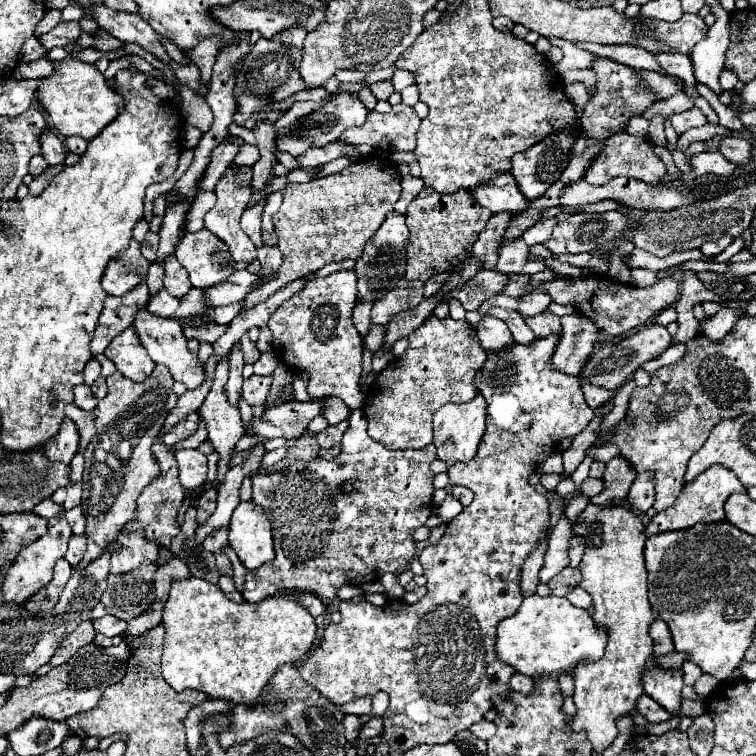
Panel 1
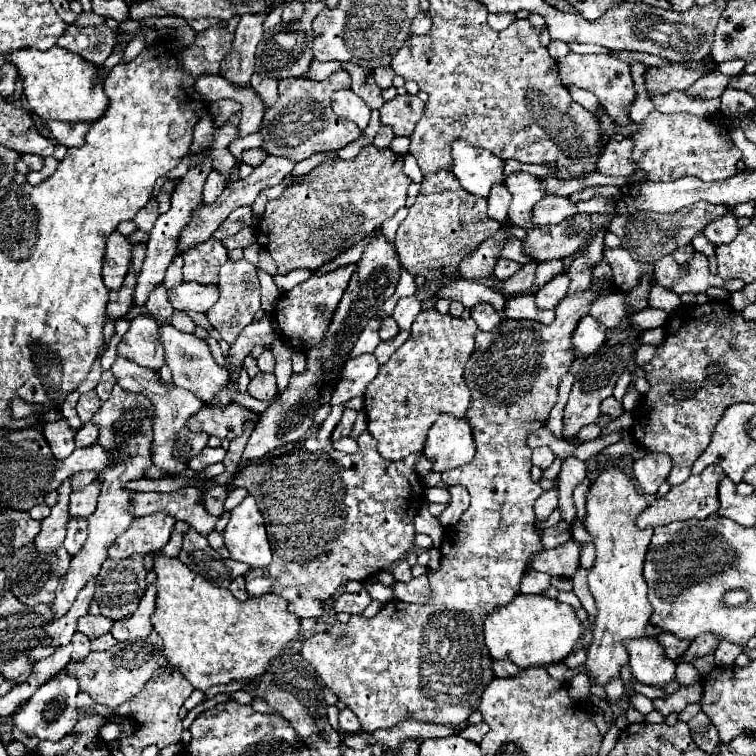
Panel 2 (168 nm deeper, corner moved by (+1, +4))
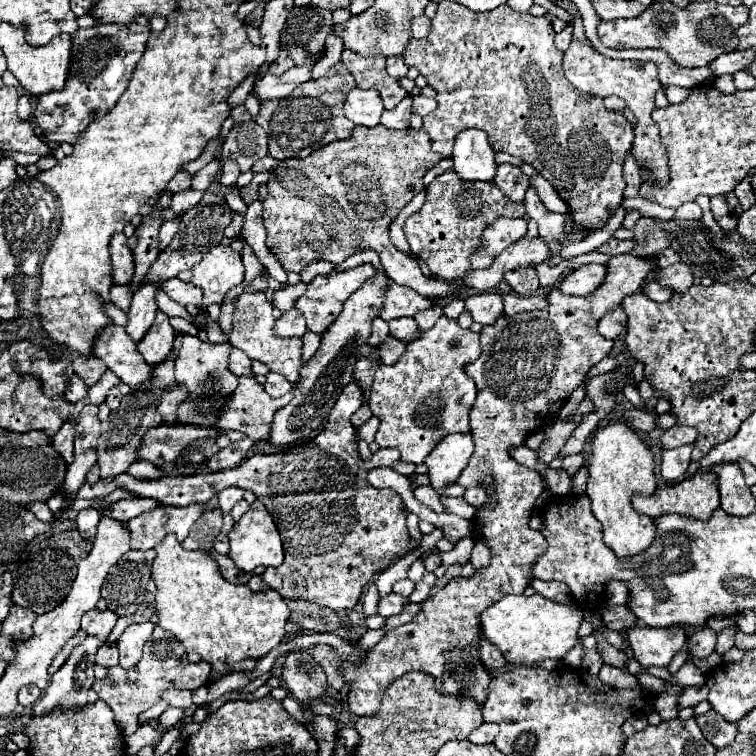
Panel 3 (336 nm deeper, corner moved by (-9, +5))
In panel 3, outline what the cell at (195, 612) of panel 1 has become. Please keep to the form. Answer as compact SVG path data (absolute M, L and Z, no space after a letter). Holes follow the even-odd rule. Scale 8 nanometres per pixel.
M168 534L156 548L156 558L152 564L152 576L156 580L158 592L156 592L156 614L158 624L164 630L172 630L172 634L182 642L186 648L190 662L208 662L212 666L210 680L220 680L220 676L226 676L234 672L236 664L242 660L258 660L266 656L270 650L274 650L284 638L286 638L286 622L290 618L290 610L276 590L266 592L252 592L248 586L234 586L226 582L218 570L218 566L212 562L206 552L196 550L184 550L176 536Z

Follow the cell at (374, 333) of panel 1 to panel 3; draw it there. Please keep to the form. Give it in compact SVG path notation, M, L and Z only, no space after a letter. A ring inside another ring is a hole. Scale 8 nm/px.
M394 318L388 322L390 326L390 336L404 340L404 342L412 342L418 338L418 326L414 322L414 318Z

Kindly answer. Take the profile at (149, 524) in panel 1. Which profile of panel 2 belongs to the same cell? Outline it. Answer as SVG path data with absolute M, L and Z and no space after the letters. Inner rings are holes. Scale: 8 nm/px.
M118 357L110 369L114 373L114 377L118 379L118 385L124 389L124 391L130 391L130 393L142 393L146 395L152 405L154 405L154 413L152 413L152 431L154 431L154 441L152 441L152 461L154 465L158 465L160 469L164 469L166 473L180 473L186 469L184 463L176 461L172 457L172 447L174 447L174 439L176 439L176 433L184 427L186 419L194 413L198 413L204 405L202 401L198 401L198 397L194 397L194 393L186 391L186 389L178 389L176 385L166 385L164 381L160 381L160 373L154 371L154 369L146 369L146 367L140 367L136 365L134 361L128 361L124 357Z

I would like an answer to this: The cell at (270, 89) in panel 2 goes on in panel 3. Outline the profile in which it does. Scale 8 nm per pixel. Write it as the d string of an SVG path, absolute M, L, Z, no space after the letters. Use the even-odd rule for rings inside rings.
M282 50L282 52L280 52L280 56L278 56L278 60L276 60L274 64L270 64L268 72L270 72L270 74L274 74L274 76L282 76L282 74L284 74L284 72L288 72L292 66L294 66L294 62L292 62L290 54L288 54L286 50Z

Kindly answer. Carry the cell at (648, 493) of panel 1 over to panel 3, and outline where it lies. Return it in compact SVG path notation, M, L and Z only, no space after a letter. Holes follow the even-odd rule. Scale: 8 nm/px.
M680 446L674 450L666 450L662 454L662 462L660 462L660 476L666 482L682 480L686 474L686 468L690 464L690 452L692 452L692 446Z

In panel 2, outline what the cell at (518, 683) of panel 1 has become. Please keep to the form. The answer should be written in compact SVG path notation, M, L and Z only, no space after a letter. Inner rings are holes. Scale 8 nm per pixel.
M492 661L492 671L496 677L512 677L518 673L518 667L512 661Z

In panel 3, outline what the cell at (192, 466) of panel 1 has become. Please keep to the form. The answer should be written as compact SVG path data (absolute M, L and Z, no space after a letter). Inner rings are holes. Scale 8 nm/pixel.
M248 438L230 444L228 448L220 450L218 454L214 454L214 456L208 460L208 468L210 468L212 472L216 472L216 470L226 470L226 468L236 468L236 466L248 456L250 444L254 444L254 442L250 442Z

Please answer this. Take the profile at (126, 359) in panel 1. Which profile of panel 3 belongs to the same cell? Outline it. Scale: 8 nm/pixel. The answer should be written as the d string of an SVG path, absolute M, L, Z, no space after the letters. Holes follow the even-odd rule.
M158 310L154 324L146 332L146 336L140 340L140 344L136 346L138 346L138 352L144 356L144 360L150 366L158 366L172 352L174 338L176 338L176 330L170 326L168 316Z

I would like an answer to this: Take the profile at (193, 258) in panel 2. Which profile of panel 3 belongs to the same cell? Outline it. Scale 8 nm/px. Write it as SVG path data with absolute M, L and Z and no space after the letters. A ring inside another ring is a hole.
M214 246L214 248L210 248L210 250L206 252L206 256L192 268L192 280L190 280L190 282L204 290L204 308L206 308L206 306L212 304L212 302L218 302L218 304L220 304L222 298L224 298L224 294L226 294L232 286L240 284L242 278L244 278L242 256L240 256L236 250L232 250L230 246Z

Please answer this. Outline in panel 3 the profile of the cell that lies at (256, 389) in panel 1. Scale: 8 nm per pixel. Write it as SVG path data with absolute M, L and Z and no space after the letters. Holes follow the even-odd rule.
M272 372L266 376L264 390L266 390L268 396L272 396L272 398L280 398L280 396L288 394L290 388L292 388L292 384L290 384L288 380L284 380L284 376L280 376L280 374L272 374Z

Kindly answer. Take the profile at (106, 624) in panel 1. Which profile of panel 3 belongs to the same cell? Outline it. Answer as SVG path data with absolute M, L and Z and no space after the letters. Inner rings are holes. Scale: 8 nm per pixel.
M92 610L82 616L82 630L90 636L96 636L98 640L106 640L112 628L116 626L116 620L118 620L116 612Z

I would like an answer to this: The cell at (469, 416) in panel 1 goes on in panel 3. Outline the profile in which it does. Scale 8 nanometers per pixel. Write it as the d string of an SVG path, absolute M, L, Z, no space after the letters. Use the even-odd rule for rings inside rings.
M470 432L448 434L440 444L428 454L426 466L430 485L434 490L442 490L446 484L456 482L464 466L468 466L474 452L474 440Z

